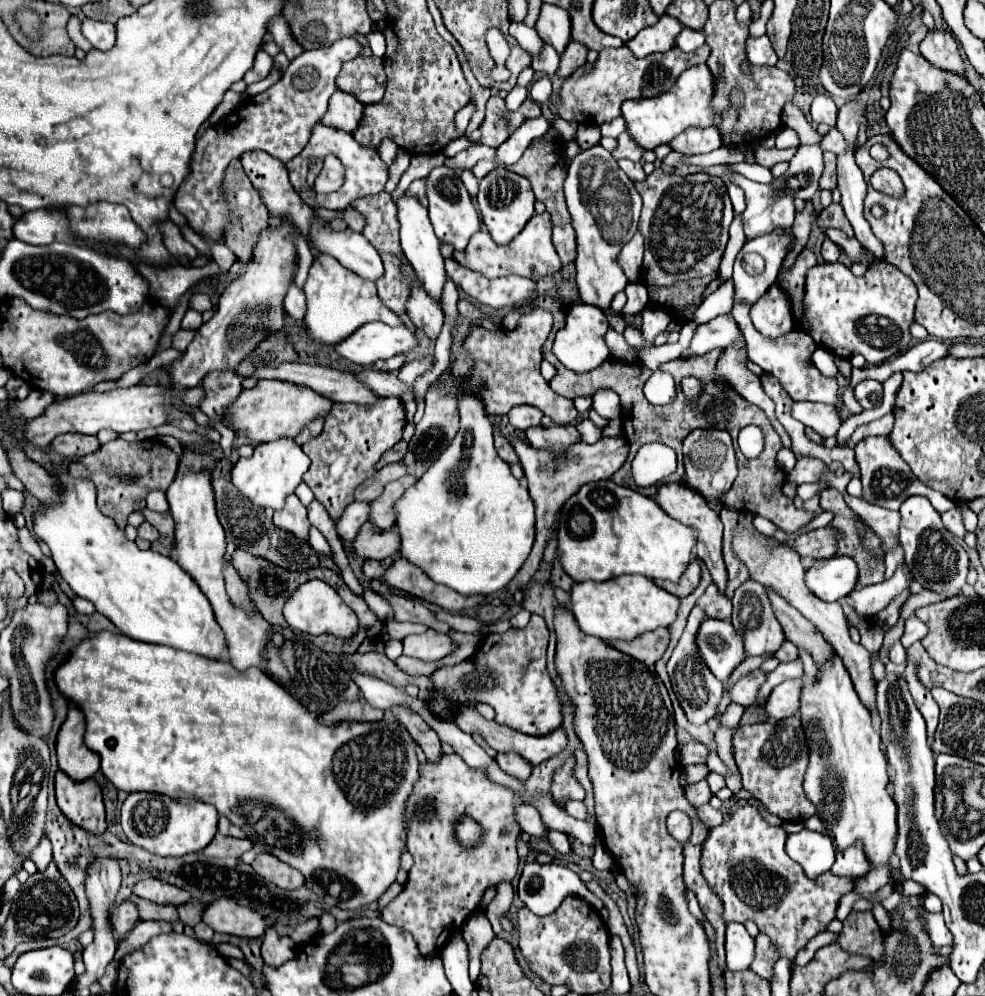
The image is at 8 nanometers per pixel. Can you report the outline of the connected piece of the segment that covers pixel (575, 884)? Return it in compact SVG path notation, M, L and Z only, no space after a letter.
M531 861L523 867L523 873L521 873L521 879L519 879L519 899L525 903L525 907L529 911L533 911L535 915L551 915L559 905L561 901L567 897L567 895L579 895L581 899L587 899L591 901L597 909L599 909L599 899L595 899L585 883L579 879L577 873L573 873L571 869L563 867L563 865L555 865L555 863L549 863L549 865L541 865L537 861Z

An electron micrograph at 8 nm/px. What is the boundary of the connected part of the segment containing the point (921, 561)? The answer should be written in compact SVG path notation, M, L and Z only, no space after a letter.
M911 497L907 501L903 501L901 505L901 547L905 551L905 563L913 575L915 581L919 581L923 585L923 589L935 591L939 593L943 599L957 595L965 585L967 585L967 573L969 573L969 557L965 553L965 549L957 543L957 539L943 527L941 523L941 515L933 509L933 505L923 499L923 497Z

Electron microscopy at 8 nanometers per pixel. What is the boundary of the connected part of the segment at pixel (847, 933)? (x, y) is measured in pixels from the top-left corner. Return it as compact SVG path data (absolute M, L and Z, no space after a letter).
M855 911L855 919L851 913L843 921L843 929L835 943L849 955L865 955L871 959L881 959L883 955L881 931L873 913L869 911Z

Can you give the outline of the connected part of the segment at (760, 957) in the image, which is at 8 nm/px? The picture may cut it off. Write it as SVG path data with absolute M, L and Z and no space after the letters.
M759 933L755 937L755 959L751 963L751 971L763 979L771 979L773 963L777 959L779 959L779 955L775 955L775 951L771 951L771 941L767 941L767 935Z

